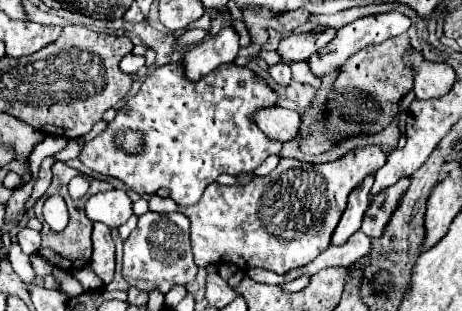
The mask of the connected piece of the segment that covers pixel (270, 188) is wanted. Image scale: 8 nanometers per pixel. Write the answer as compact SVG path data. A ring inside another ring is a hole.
M376 145L356 147L348 151L344 157L332 163L322 163L322 165L312 165L306 161L282 157L280 165L270 175L254 177L244 187L220 185L220 183L208 185L200 203L192 207L180 207L170 197L158 197L158 195L152 195L148 203L150 203L150 211L156 211L156 213L180 211L192 221L192 235L190 235L192 253L194 253L198 267L206 267L210 263L234 263L242 271L252 269L252 267L262 267L262 269L270 269L276 273L286 273L288 269L308 265L312 259L316 259L322 251L328 249L332 231L336 229L346 209L346 199L350 191L356 185L360 185L368 173L378 171L384 165L384 161L386 161L386 155Z

